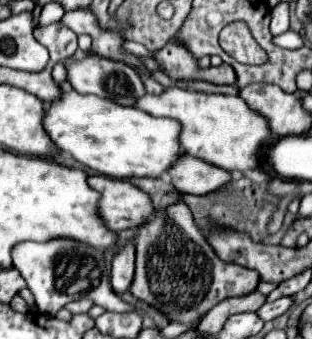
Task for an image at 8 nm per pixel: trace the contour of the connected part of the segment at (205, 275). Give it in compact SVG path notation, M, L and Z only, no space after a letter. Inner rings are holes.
M183 202L157 208L147 222L135 230L135 246L137 264L129 290L133 290L135 298L167 314L171 322L195 322L221 300L251 294L259 284L255 270L219 260L193 222L189 206Z

